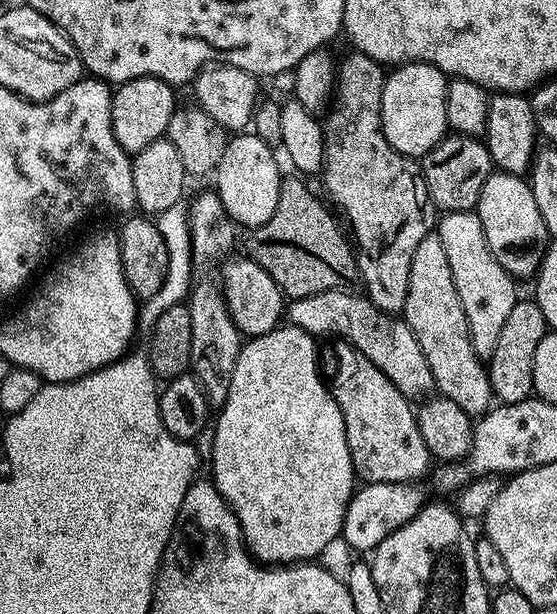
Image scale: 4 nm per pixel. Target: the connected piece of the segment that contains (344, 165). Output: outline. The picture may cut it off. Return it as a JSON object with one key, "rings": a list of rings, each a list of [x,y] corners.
{"rings":[[[354,49],[335,70],[335,97],[328,107],[329,119],[324,119],[325,165],[323,179],[328,201],[339,211],[340,217],[349,221],[348,233],[355,243],[357,267],[361,273],[360,285],[366,298],[384,313],[400,315],[407,300],[407,284],[411,276],[411,260],[415,248],[435,226],[435,207],[427,192],[425,178],[421,174],[418,159],[399,153],[381,130],[381,97],[385,87],[387,70],[363,51]]]}

